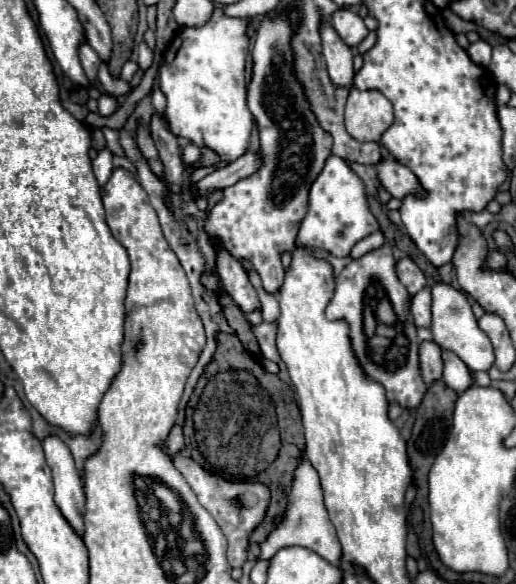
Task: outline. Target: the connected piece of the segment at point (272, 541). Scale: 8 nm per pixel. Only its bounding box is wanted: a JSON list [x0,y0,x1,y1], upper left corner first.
[259,456,341,566]

